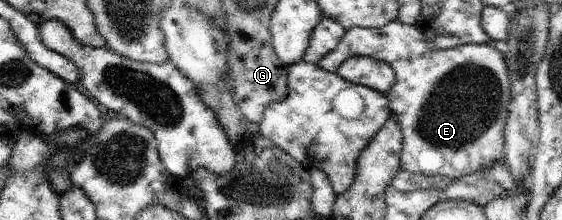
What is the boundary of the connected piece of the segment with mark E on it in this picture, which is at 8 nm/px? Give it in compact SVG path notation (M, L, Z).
M398 19L384 25L380 28L362 28L362 27L352 27L346 30L345 35L339 41L339 45L329 53L325 55L317 65L325 69L325 71L335 73L349 57L366 56L373 57L373 59L378 59L379 61L385 61L388 63L396 73L396 83L393 85L393 89L389 91L389 109L392 111L392 115L397 117L399 125L401 125L401 131L403 131L403 151L401 152L401 167L404 170L415 172L416 174L423 174L428 176L442 175L451 177L451 179L457 179L463 176L474 174L476 171L481 169L489 169L489 165L499 161L504 155L504 129L505 123L507 123L507 105L511 101L511 80L509 77L509 72L507 69L507 64L505 61L504 54L499 52L495 48L495 44L463 44L453 49L439 49L434 47L430 41L425 39L423 32L420 30L419 25L409 25L400 22Z

